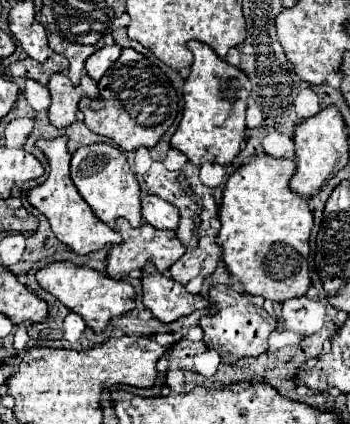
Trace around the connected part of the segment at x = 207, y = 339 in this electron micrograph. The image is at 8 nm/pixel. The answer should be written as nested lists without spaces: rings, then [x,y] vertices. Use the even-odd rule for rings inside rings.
[[[214,285],[210,287],[210,297],[216,299],[220,295],[222,299],[222,307],[216,305],[216,313],[214,315],[204,315],[200,319],[200,327],[204,331],[204,343],[206,347],[216,349],[222,355],[224,363],[234,363],[240,357],[258,357],[264,351],[268,351],[268,335],[276,329],[276,319],[274,315],[270,315],[268,311],[264,311],[262,307],[254,305],[250,301],[248,295],[236,293],[236,307],[232,305],[232,297],[226,295],[228,287],[226,285]],[[230,301],[230,305],[228,305]]]

